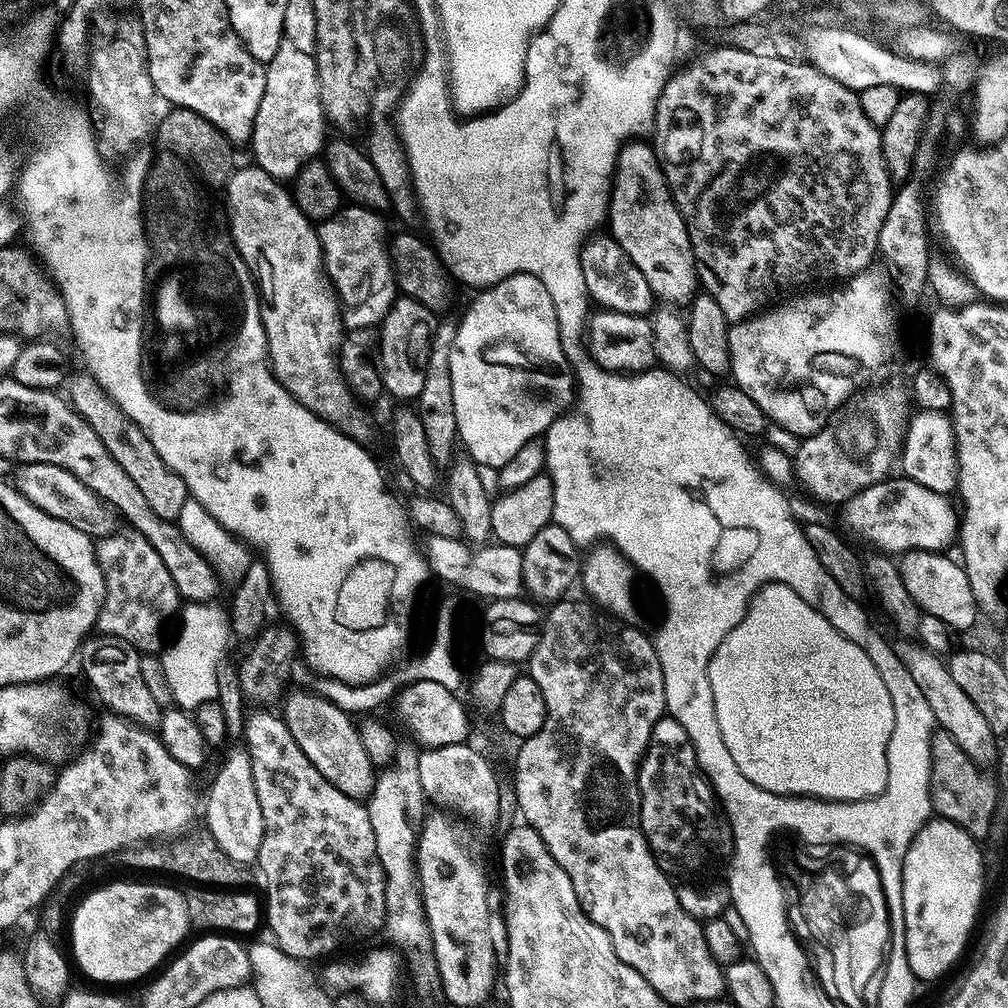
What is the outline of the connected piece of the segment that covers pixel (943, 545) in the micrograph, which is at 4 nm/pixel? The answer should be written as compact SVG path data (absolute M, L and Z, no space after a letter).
M889 478L870 486L843 505L844 524L856 536L873 544L880 554L903 554L913 550L939 552L953 547L958 536L958 512L952 509L947 495L926 490L918 482L907 478Z

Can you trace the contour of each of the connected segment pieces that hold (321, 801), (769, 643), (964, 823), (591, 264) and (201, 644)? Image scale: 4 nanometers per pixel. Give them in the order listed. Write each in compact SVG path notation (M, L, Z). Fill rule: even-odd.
M256 710L247 717L242 737L243 747L248 751L251 758L252 773L254 774L254 790L258 790L258 806L262 806L262 822L264 823L264 837L258 857L258 872L264 875L268 883L268 900L266 896L266 928L273 932L274 943L281 948L290 958L303 962L313 962L319 956L328 956L335 948L348 944L351 940L364 940L367 936L378 933L384 926L384 911L386 910L386 882L382 862L378 862L378 854L374 846L374 829L370 827L370 814L367 807L361 801L350 798L338 790L338 786L330 786L322 774L318 774L318 766L306 758L302 752L302 746L294 740L286 722L272 710Z
M767 584L756 593L747 614L726 634L722 646L714 650L708 667L710 690L714 690L714 710L718 717L718 730L722 730L722 742L726 742L726 750L730 750L730 758L734 758L738 770L754 782L754 786L762 786L762 790L773 792L779 796L811 796L818 800L869 800L872 796L882 794L888 777L888 743L894 730L894 702L890 702L890 690L886 682L882 682L882 674L878 674L878 666L870 662L866 650L850 638L838 634L826 618L814 606L810 606L790 586L785 584ZM808 640L824 640L824 656L772 656L768 664L764 664L764 656L760 656L760 668L756 668L756 660L752 660L752 676L744 676L744 664L748 664L748 656L756 656L756 652L776 652L776 648L808 648Z
M942 730L932 734L930 762L932 769L928 793L933 813L941 820L949 820L962 826L962 830L966 830L971 836L986 837L996 798L995 783L989 777L987 780L980 773L983 772L981 767L970 758L966 758L966 754L962 754L962 746L958 746L958 742L954 742L954 738Z
M611 235L599 236L589 239L580 252L582 272L586 278L591 303L600 304L596 306L610 312L648 316L653 311L652 304L654 305L650 282L646 282L642 270L638 270L638 266L630 262L626 250L622 250L622 246L618 246L618 242L613 240Z
M188 602L183 605L182 613L178 618L180 633L176 641L169 643L163 649L160 661L166 670L166 680L170 682L175 707L185 710L194 710L202 706L202 702L218 700L218 670L220 664L225 663L228 652L228 643L233 643L232 625L227 611L224 612L216 602Z

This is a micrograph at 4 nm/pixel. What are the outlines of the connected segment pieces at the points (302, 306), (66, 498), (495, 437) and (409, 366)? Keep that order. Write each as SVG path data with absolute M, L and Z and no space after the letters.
M255 166L237 167L228 178L226 191L226 211L232 230L232 241L236 244L240 257L254 266L254 275L258 281L262 301L260 317L268 338L268 358L272 372L279 377L291 395L307 405L314 415L321 416L327 424L339 428L353 440L368 442L375 434L376 428L372 425L371 414L356 401L356 396L352 393L353 385L340 369L338 357L346 329L336 289L324 266L324 251L320 245L319 231L314 227L313 221L308 220L302 210L298 210L291 191L281 181L266 174L266 170Z
M42 462L22 464L15 469L14 487L23 494L38 510L50 514L50 518L58 518L62 522L70 522L74 530L82 530L90 537L109 536L115 531L117 517L113 509L104 503L104 499L94 490L90 490L70 470L62 470L62 466L50 466Z
M519 272L502 282L492 284L488 288L477 291L473 296L476 297L473 298L472 305L469 306L464 317L458 320L456 324L454 342L450 350L450 386L454 386L456 434L459 443L462 446L464 443L465 448L468 450L469 453L467 452L467 455L481 469L500 469L502 466L506 466L506 462L510 462L510 458L514 458L518 454L518 450L522 450L522 446L526 446L526 442L543 437L550 425L573 407L577 389L576 378L572 375L572 367L568 365L568 358L562 348L560 331L558 330L558 318L554 310L554 302L550 298L550 290L546 290L546 286L542 286L542 282L538 282L538 278L534 278L525 272Z
M401 295L392 301L391 310L385 314L382 323L379 325L380 364L384 369L380 376L384 379L384 388L392 396L398 396L399 401L406 402L412 398L419 397L422 390L422 382L426 382L428 366L428 351L432 349L432 334L436 331L438 320L432 309L427 308L420 300L413 300L412 297Z

